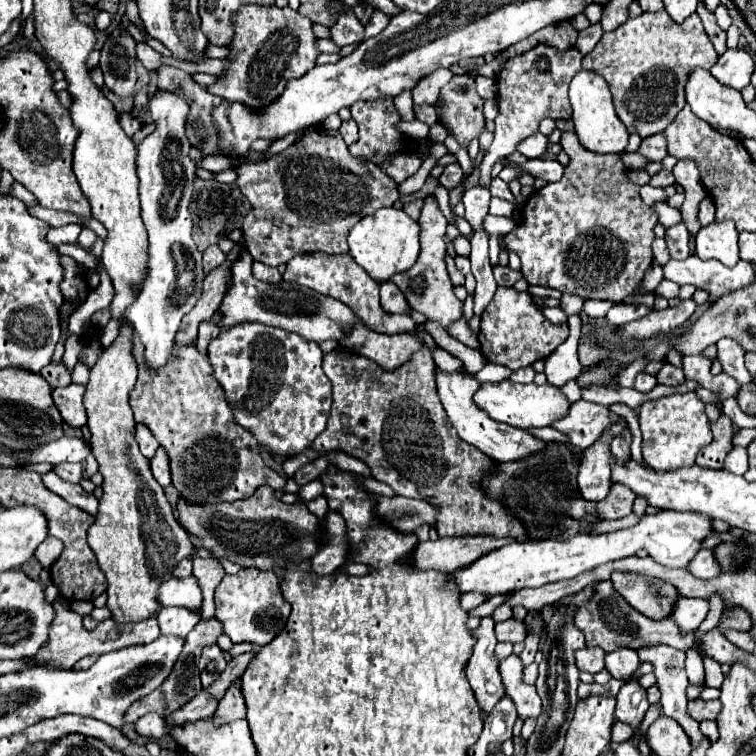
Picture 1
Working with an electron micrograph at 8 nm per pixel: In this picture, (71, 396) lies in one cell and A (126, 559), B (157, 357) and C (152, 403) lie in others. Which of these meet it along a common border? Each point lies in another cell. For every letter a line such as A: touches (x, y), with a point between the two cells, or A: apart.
A: touches (84, 405)
B: apart
C: apart

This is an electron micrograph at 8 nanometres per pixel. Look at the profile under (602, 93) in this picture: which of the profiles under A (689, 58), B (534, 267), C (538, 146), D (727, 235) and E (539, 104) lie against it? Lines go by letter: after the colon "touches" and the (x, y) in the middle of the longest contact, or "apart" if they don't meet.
A: touches (611, 97)
B: touches (591, 150)
C: apart
D: apart
E: touches (568, 95)

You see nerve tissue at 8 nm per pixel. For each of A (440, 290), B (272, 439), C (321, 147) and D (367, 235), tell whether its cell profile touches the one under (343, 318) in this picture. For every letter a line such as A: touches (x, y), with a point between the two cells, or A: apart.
A: apart
B: touches (272, 327)
C: touches (250, 255)
D: apart

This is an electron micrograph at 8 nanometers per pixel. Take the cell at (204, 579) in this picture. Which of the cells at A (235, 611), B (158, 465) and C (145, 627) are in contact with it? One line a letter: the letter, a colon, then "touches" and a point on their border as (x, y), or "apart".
A: touches (214, 591)
B: apart
C: apart

